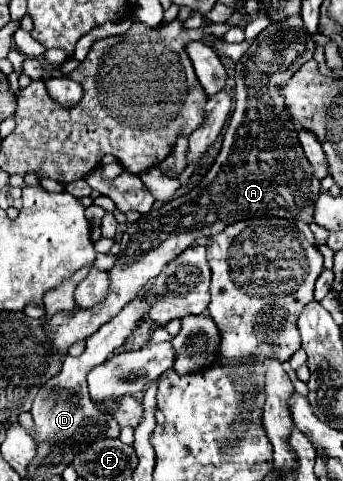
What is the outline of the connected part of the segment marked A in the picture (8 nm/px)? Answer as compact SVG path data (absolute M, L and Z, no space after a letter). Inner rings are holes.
M289 16L281 22L269 24L249 46L249 50L241 56L237 62L237 74L235 74L235 112L229 120L229 126L223 136L223 146L221 152L211 166L211 170L205 174L205 178L199 182L197 188L193 188L185 196L177 196L147 214L143 214L137 222L129 224L121 238L121 252L117 254L117 262L111 268L111 288L107 300L95 308L95 310L75 310L73 314L55 314L47 324L45 324L45 334L49 336L49 344L59 352L67 354L67 348L73 346L77 340L89 338L93 332L99 330L101 324L109 322L111 316L115 316L127 302L133 300L141 292L141 288L157 276L165 264L175 260L185 248L189 248L195 238L201 236L215 236L217 232L223 232L229 224L235 224L239 220L247 218L259 218L259 216L281 216L289 220L301 220L301 222L313 222L313 202L319 192L319 180L311 172L311 164L303 154L303 148L297 140L297 130L293 128L283 96L281 96L281 86L285 80L291 78L291 74L301 68L307 60L313 58L315 52L315 42L307 34L301 16Z

